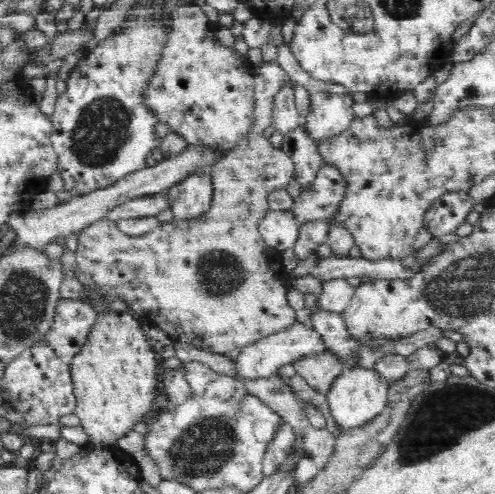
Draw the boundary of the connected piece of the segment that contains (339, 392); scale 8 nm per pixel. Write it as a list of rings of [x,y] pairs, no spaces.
[[[344,369],[327,395],[332,417],[338,423],[339,430],[348,431],[361,427],[380,415],[387,406],[389,383],[374,369]]]

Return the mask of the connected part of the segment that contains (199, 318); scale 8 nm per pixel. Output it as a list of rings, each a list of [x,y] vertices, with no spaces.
[[[277,60],[263,63],[260,67],[252,68],[252,73],[255,86],[255,109],[253,112],[252,126],[250,126],[250,132],[246,134],[247,136],[234,149],[229,150],[215,165],[209,168],[213,180],[210,210],[204,212],[204,214],[198,216],[198,218],[192,218],[192,220],[189,218],[184,218],[184,220],[173,218],[172,221],[162,222],[158,224],[156,228],[152,228],[150,232],[142,234],[142,236],[128,236],[117,227],[116,221],[104,217],[92,224],[88,224],[88,226],[84,226],[84,228],[78,232],[78,246],[75,251],[77,269],[81,272],[86,272],[86,274],[90,274],[90,278],[92,278],[95,284],[101,287],[107,295],[121,298],[143,323],[147,322],[149,325],[158,327],[164,331],[164,333],[167,333],[172,341],[187,343],[201,350],[223,355],[233,355],[240,349],[254,344],[254,342],[266,336],[271,336],[276,332],[282,332],[286,330],[286,328],[290,328],[290,326],[296,322],[294,309],[290,307],[286,299],[290,277],[282,265],[281,253],[274,250],[274,248],[270,248],[265,243],[259,231],[259,222],[266,216],[266,213],[270,211],[268,195],[275,190],[285,189],[286,184],[295,178],[295,164],[293,160],[280,147],[274,148],[274,146],[270,144],[269,138],[264,136],[264,130],[272,124],[274,97],[280,92],[284,85],[290,83],[290,78],[289,74],[280,66]]]

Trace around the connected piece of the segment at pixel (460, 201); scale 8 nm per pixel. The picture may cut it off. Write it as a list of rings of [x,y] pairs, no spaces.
[[[454,191],[435,200],[423,218],[426,230],[432,234],[431,238],[438,238],[438,236],[444,236],[444,234],[452,234],[460,224],[466,222],[466,216],[474,208],[474,204],[476,202],[474,198],[468,195],[468,191]]]

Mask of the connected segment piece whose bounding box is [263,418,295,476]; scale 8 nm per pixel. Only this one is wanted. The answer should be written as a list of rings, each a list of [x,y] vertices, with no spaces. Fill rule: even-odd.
[[[281,418],[281,426],[277,430],[272,442],[266,446],[263,458],[263,473],[265,476],[275,474],[283,468],[288,450],[294,442],[294,429]]]

